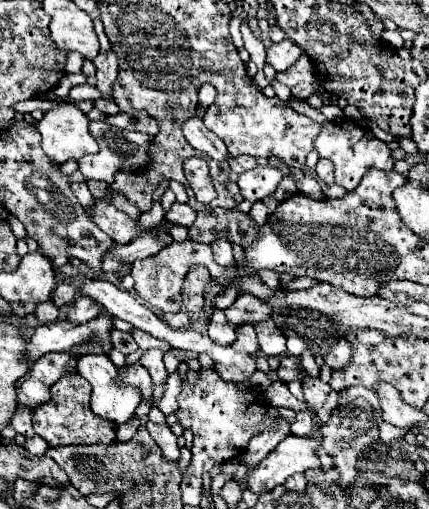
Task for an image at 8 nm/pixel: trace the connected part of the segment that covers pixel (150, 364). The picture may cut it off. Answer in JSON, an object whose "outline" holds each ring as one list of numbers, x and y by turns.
{"outline":[[158,349,147,350,143,352,143,356,139,358,139,364,145,366,153,378,153,384,155,384,155,392,153,392,153,398,155,402,163,396,163,392,166,390,166,379,168,372,163,362,163,353]]}

